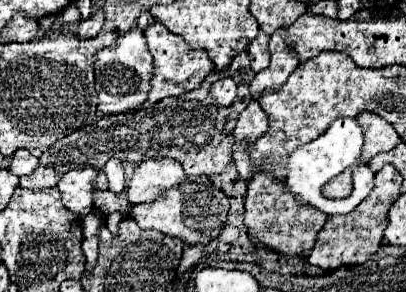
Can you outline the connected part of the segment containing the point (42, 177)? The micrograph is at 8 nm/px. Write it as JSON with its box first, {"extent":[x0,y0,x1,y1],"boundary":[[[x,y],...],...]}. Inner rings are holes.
{"extent":[21,52,255,190],"boundary":[[[241,52],[229,68],[225,70],[215,70],[211,72],[199,88],[179,96],[179,98],[167,98],[151,108],[141,108],[133,110],[127,114],[113,114],[113,116],[103,116],[101,120],[75,130],[73,134],[61,138],[55,142],[41,158],[39,158],[39,168],[21,180],[21,186],[25,188],[49,188],[59,182],[59,176],[67,172],[67,168],[73,166],[93,166],[99,168],[99,180],[95,182],[95,188],[107,190],[107,176],[103,174],[105,162],[109,158],[119,158],[123,162],[139,164],[149,158],[173,158],[179,160],[187,172],[189,178],[197,176],[215,176],[223,174],[225,170],[231,168],[233,164],[233,128],[237,122],[239,112],[247,106],[249,102],[249,84],[253,82],[255,72],[249,66],[249,54]],[[231,76],[237,82],[237,100],[229,108],[217,106],[217,102],[209,94],[211,82],[219,78]]]}

